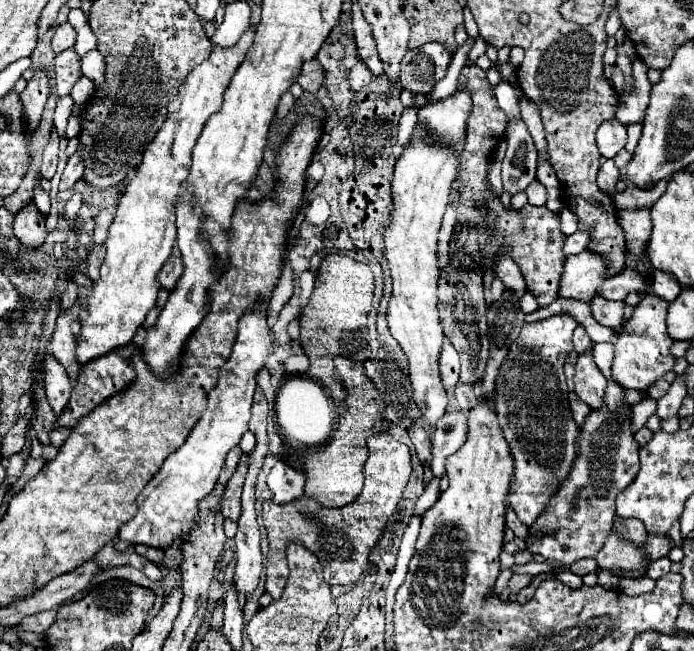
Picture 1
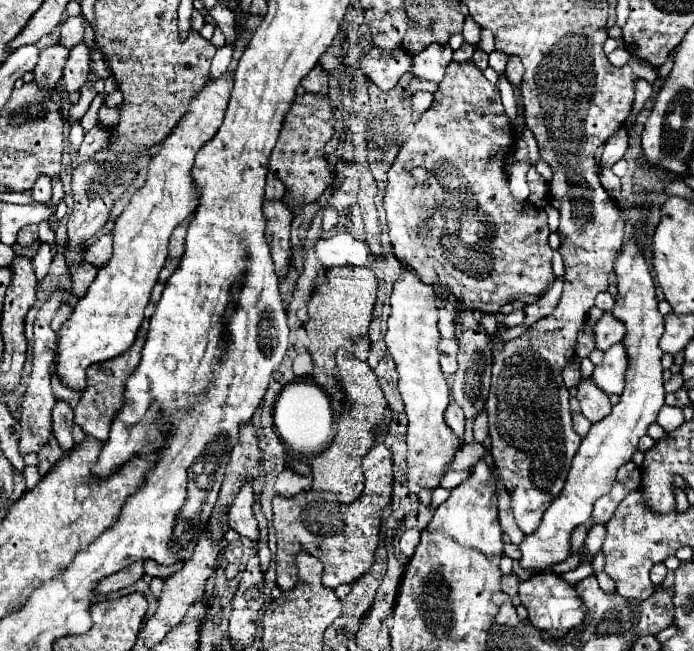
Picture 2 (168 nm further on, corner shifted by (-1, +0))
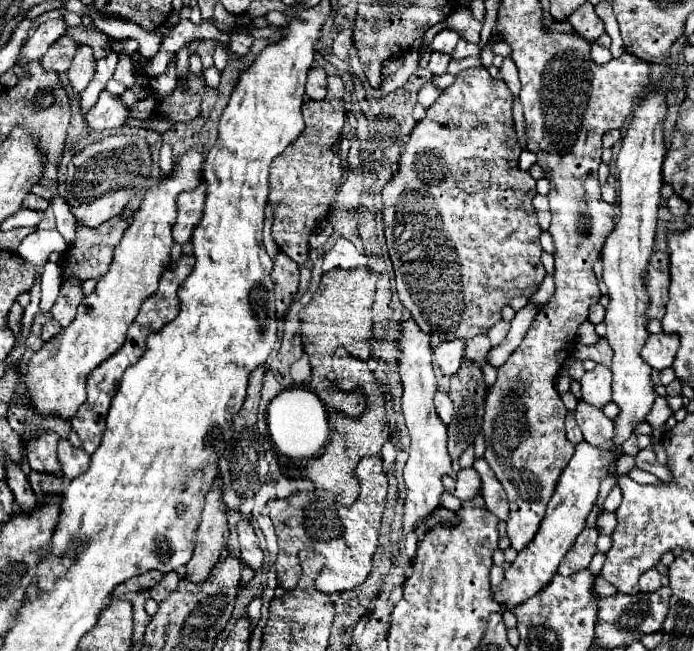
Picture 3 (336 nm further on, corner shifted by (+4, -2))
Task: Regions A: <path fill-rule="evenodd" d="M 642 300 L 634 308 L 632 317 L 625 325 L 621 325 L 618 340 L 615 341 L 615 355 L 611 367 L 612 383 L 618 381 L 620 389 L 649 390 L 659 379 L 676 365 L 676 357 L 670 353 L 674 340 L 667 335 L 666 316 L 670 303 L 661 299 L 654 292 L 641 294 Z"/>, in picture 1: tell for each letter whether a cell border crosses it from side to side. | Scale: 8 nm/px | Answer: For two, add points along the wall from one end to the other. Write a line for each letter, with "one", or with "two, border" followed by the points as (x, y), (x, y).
A: one

